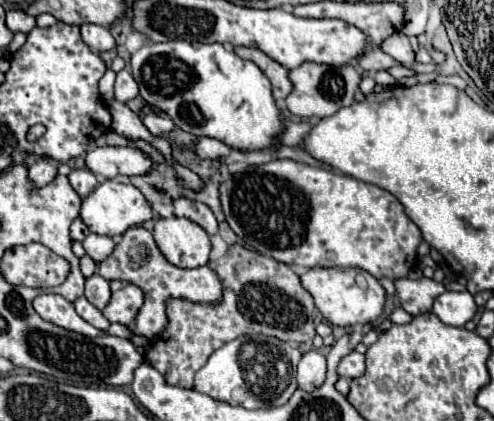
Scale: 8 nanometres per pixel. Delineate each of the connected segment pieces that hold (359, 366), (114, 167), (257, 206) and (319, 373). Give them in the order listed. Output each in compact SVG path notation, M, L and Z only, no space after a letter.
M359 352L347 354L339 364L339 376L343 378L359 378L365 372L365 356Z
M105 146L89 150L85 156L85 166L93 174L101 174L105 178L113 178L117 174L137 176L151 170L151 160L133 146Z
M271 160L261 166L251 166L241 174L233 174L225 184L221 184L221 204L231 230L255 252L305 268L361 268L377 280L397 280L407 276L415 266L417 246L423 240L421 230L405 214L403 204L391 192L357 178L295 160Z
M311 350L301 356L297 366L297 384L305 392L313 392L325 382L325 356L317 350Z

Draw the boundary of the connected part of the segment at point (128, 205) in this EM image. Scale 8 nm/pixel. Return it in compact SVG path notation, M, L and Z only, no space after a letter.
M105 180L81 204L81 220L87 224L87 228L95 234L109 236L109 238L121 236L123 232L127 232L127 228L141 226L143 222L147 222L151 218L153 218L153 210L149 206L149 202L133 184Z

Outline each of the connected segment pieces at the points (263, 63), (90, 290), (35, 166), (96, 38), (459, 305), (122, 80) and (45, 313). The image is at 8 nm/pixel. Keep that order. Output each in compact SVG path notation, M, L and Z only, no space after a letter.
M239 46L239 48L235 48L235 54L241 56L243 60L255 62L261 68L261 72L269 78L269 82L273 86L275 100L283 100L293 90L293 84L287 76L287 70L281 64L277 64L273 58L269 58L265 52L261 52L259 48L241 48Z
M93 274L91 278L85 280L85 298L99 310L103 310L109 300L111 300L111 290L109 290L109 282L105 278L101 278L99 274Z
M39 158L37 162L33 162L29 166L27 176L31 176L31 184L35 184L37 188L41 188L41 186L49 184L57 176L57 168L51 164L51 160Z
M83 24L81 26L81 36L91 50L105 52L105 50L115 48L115 40L113 40L111 32L107 28L99 26L99 24Z
M467 290L445 292L433 304L433 314L437 314L437 318L449 326L465 326L475 316L475 312L477 304Z
M121 70L117 72L117 80L115 80L115 98L119 102L129 102L131 98L135 98L139 94L137 90L137 82L133 80L131 72Z
M43 294L43 296L37 296L35 302L33 302L33 308L35 312L55 324L55 326L61 326L65 330L71 330L71 332L79 332L83 336L101 336L103 332L99 332L99 328L91 326L89 322L85 322L73 308L73 304L69 300L65 300L63 296L59 294Z

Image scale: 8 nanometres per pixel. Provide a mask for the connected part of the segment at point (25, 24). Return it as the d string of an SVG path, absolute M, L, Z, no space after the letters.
M9 10L5 24L11 32L25 32L27 34L35 26L35 16L25 14L23 10Z

